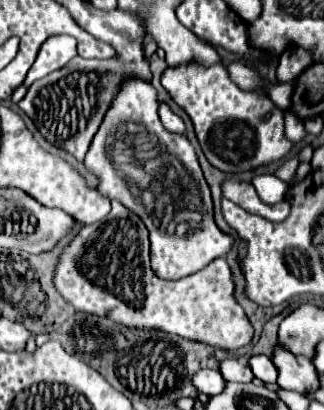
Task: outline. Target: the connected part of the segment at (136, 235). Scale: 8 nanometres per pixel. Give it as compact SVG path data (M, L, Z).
M112 200L110 214L90 226L82 226L64 250L54 284L74 308L106 316L128 328L164 330L224 350L236 350L250 342L252 326L234 300L232 272L224 258L212 260L212 264L192 276L168 282L152 272L148 246L144 222L118 200Z

